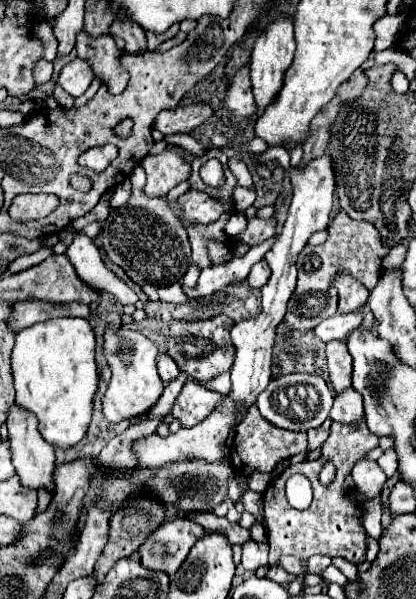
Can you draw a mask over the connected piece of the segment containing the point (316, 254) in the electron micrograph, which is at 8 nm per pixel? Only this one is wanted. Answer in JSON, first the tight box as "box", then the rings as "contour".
{"box":[286,211,390,331],"contour":[[[338,211],[332,223],[328,225],[328,239],[326,243],[318,247],[306,245],[304,251],[298,255],[298,287],[288,301],[288,311],[286,311],[286,325],[292,331],[308,331],[320,325],[324,319],[332,317],[338,307],[338,295],[332,285],[332,279],[338,273],[348,273],[354,279],[362,281],[366,289],[376,287],[382,267],[380,261],[384,255],[388,255],[390,249],[384,247],[384,241],[380,239],[376,227],[368,221],[354,221],[348,217],[346,211]]]}

